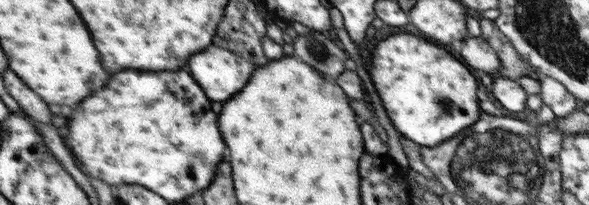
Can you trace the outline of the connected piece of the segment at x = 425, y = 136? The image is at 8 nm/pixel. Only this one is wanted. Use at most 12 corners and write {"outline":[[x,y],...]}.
{"outline":[[412,34],[368,76],[394,130],[437,147],[478,120],[474,78]]}

